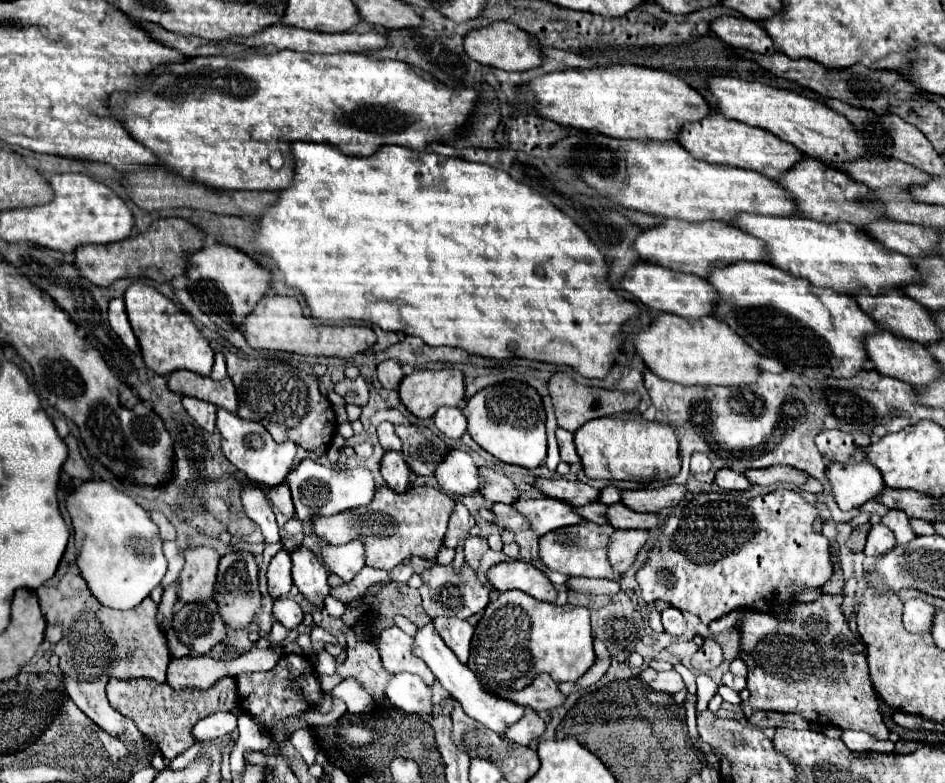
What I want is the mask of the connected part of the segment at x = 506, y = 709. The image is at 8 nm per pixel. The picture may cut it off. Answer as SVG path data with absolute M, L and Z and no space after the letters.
M429 622L429 624L421 626L421 628L417 628L417 634L413 636L413 652L427 662L429 670L435 674L435 678L441 682L441 686L443 686L457 702L461 702L463 710L465 710L471 718L475 718L477 722L481 722L481 724L485 724L487 728L495 730L497 734L503 736L503 734L505 734L505 728L511 726L511 724L515 724L515 722L523 716L523 706L519 706L519 704L515 704L515 702L511 702L511 700L499 698L499 696L495 696L495 694L491 694L491 692L487 692L487 690L483 688L483 684L479 682L479 678L477 678L465 664L461 664L461 662L457 660L457 656L445 646L445 642L441 640L441 636L439 636L439 632L435 630L433 622Z

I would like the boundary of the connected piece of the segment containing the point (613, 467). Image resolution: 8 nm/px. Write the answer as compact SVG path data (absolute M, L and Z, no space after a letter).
M637 410L607 418L595 418L575 432L575 448L581 456L581 464L587 478L601 480L669 480L681 470L677 446L677 434L671 426L649 422Z

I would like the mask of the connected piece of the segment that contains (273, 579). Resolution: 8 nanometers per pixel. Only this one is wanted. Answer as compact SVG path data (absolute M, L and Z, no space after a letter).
M279 550L267 568L267 578L269 578L269 596L271 598L281 598L287 596L293 580L291 580L291 558L285 550Z

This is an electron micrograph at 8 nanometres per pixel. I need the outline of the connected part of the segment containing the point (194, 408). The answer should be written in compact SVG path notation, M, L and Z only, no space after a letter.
M183 398L183 406L187 410L187 414L207 432L215 430L215 412L217 406L211 402L203 402L197 398Z

